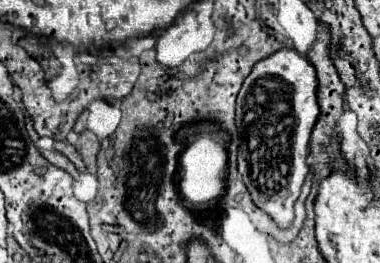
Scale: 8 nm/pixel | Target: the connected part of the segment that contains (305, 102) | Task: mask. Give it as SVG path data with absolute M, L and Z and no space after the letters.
M283 46L271 56L259 60L245 78L237 96L237 130L239 130L239 174L249 188L253 202L263 208L281 228L287 228L293 220L293 204L301 194L301 184L309 172L305 164L307 144L311 128L319 116L317 106L317 76L313 64L303 58L295 48Z

